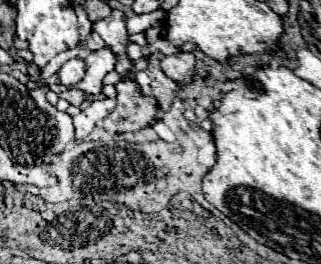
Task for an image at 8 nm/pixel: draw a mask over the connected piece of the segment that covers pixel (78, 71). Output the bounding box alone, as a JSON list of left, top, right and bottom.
[58,58,84,86]

